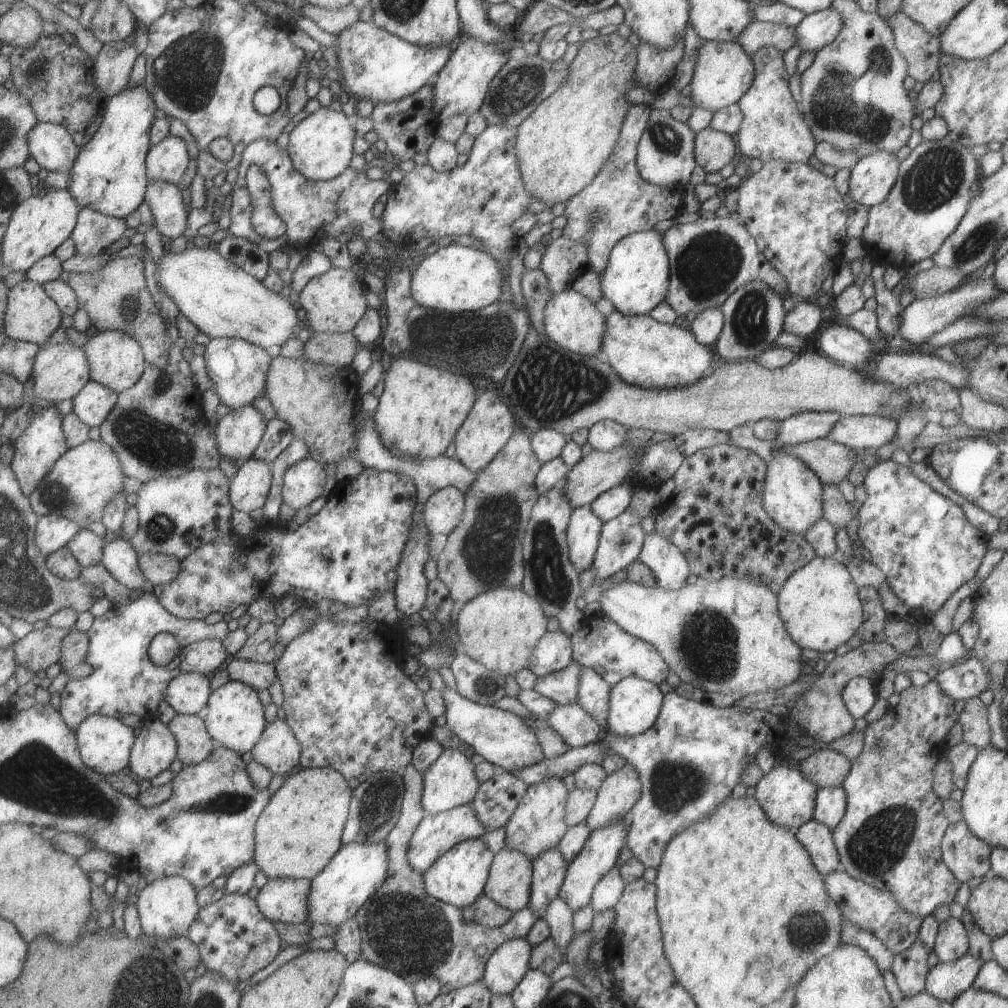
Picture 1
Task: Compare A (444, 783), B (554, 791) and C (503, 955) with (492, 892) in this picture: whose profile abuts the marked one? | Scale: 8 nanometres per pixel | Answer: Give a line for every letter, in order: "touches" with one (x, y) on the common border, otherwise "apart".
A: apart
B: touches (519, 852)
C: apart

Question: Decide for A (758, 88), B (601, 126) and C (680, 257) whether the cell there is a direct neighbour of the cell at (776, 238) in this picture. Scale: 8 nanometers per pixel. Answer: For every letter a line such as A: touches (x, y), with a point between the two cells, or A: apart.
A: touches (784, 160)
B: apart
C: touches (762, 253)

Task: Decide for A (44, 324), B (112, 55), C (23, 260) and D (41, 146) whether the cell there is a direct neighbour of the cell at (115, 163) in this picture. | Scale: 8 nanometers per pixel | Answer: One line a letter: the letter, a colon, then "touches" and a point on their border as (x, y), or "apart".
A: apart
B: touches (118, 93)
C: touches (74, 197)
D: touches (72, 167)

